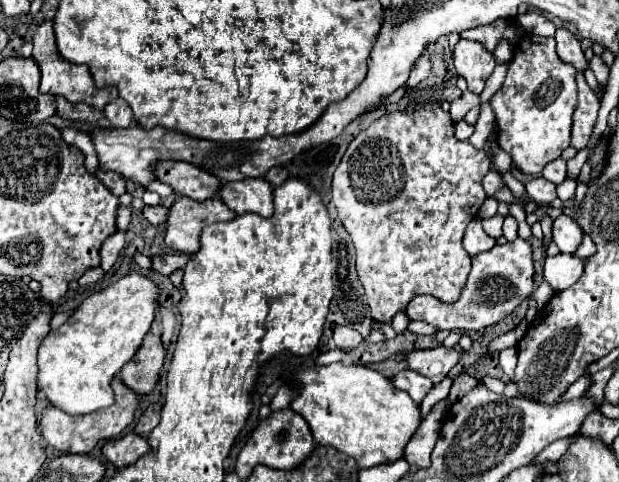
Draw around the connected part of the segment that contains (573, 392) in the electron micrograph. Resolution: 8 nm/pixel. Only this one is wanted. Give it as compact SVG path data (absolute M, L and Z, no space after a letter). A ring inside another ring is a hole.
M580 377L578 381L574 381L574 383L572 383L572 385L566 389L566 393L562 393L562 395L560 395L560 401L578 399L578 397L580 397L580 395L582 395L582 393L588 389L588 387L586 387L588 383L590 383L590 377Z

